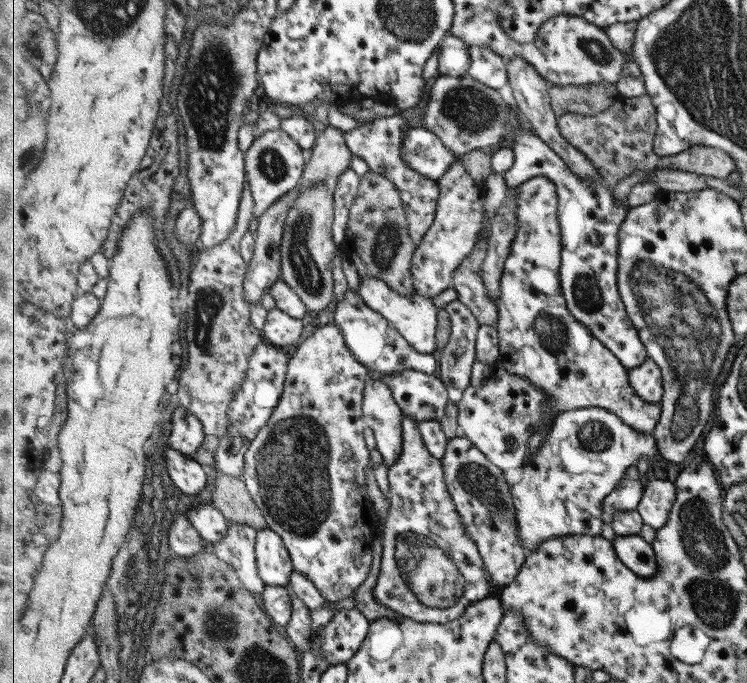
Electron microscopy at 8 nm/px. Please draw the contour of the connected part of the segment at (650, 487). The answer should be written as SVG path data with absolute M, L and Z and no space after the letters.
M649 478L638 506L644 523L656 529L666 526L678 496L673 481L667 478Z

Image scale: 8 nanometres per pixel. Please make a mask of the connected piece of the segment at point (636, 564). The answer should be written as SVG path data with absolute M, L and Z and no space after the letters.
M617 535L614 538L614 545L619 558L643 578L651 578L658 573L658 557L654 547L645 542L640 535Z

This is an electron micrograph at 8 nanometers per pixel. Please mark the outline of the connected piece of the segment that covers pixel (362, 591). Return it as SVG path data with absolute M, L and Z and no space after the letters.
M376 543L374 547L374 563L370 575L366 582L353 594L354 600L356 600L355 608L359 609L371 623L377 622L379 618L391 618L391 620L403 620L405 618L396 610L381 604L375 596L374 590L382 567L382 553L382 546L380 543Z

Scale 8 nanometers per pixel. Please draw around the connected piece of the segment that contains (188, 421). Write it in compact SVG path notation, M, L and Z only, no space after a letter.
M181 404L172 413L172 429L168 438L169 446L195 458L197 450L206 437L203 424L197 416Z

